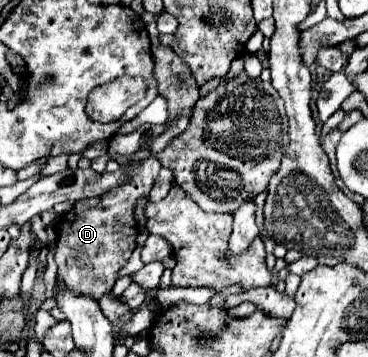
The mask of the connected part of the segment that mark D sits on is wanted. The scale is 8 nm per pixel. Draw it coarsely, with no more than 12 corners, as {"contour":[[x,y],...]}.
{"contour":[[157,158],[55,222],[57,276],[97,300],[137,246]]}

